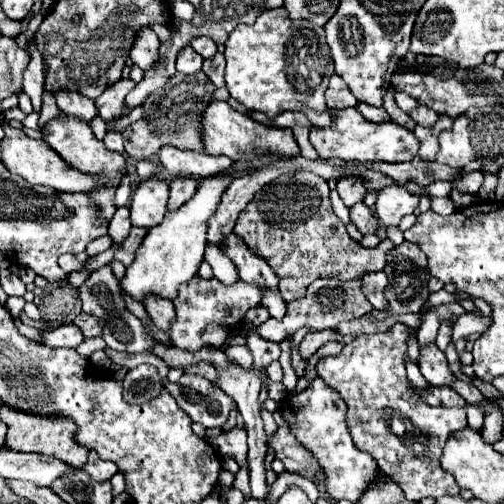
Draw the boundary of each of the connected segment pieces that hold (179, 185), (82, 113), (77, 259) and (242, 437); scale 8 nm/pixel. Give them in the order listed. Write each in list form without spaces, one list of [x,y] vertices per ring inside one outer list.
[[[175,178],[171,182],[167,210],[181,208],[185,202],[189,202],[189,198],[193,198],[195,190],[197,190],[197,182],[193,178]]]
[[[57,90],[55,94],[57,106],[65,112],[65,114],[73,114],[79,116],[83,120],[91,120],[93,116],[97,116],[97,108],[93,104],[93,100],[85,98],[83,94],[77,94],[77,90]]]
[[[63,254],[61,258],[59,258],[59,266],[63,268],[63,272],[75,272],[77,268],[81,268],[83,264],[85,264],[85,260],[87,260],[87,254]]]
[[[235,426],[231,432],[221,434],[215,440],[215,446],[223,456],[231,456],[239,466],[249,468],[249,462],[247,462],[247,434],[245,434],[243,428]]]

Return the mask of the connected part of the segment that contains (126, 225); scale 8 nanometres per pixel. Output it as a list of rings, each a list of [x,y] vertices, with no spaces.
[[[123,206],[123,208],[117,208],[115,216],[111,218],[109,222],[109,236],[113,238],[113,242],[121,244],[127,236],[129,236],[129,230],[131,230],[131,222],[129,222],[129,208]]]

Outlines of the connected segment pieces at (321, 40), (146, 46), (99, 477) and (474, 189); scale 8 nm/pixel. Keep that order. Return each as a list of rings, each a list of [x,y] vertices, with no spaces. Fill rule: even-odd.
[[[285,8],[263,12],[255,24],[239,24],[225,42],[225,82],[233,98],[249,110],[259,110],[273,118],[285,110],[307,110],[315,126],[327,126],[323,92],[335,72],[325,32],[311,22],[291,22]]]
[[[151,28],[141,30],[137,34],[137,40],[131,48],[131,60],[135,66],[139,66],[143,72],[145,70],[153,70],[153,66],[157,66],[157,58],[159,58],[159,38],[155,36],[155,32]]]
[[[89,452],[89,460],[87,460],[87,464],[83,466],[83,470],[87,472],[87,474],[91,474],[91,478],[93,480],[97,480],[97,482],[103,482],[103,480],[109,480],[115,472],[117,472],[117,466],[113,464],[113,462],[109,462],[109,460],[101,460],[99,456],[97,456],[97,452]]]
[[[471,172],[471,174],[465,174],[465,178],[461,178],[461,180],[453,180],[453,186],[457,190],[469,192],[469,194],[477,194],[481,184],[483,184],[483,174],[481,172]]]

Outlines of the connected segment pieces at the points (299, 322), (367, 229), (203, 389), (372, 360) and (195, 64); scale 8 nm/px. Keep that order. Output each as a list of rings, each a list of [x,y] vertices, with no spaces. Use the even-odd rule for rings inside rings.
[[[317,278],[305,292],[303,298],[293,300],[287,304],[287,314],[281,322],[277,318],[269,318],[263,322],[257,332],[259,336],[273,340],[273,342],[283,342],[285,334],[293,334],[303,326],[309,326],[311,332],[315,330],[325,330],[325,328],[335,328],[343,320],[353,320],[359,318],[367,312],[371,312],[373,306],[369,304],[365,292],[363,292],[363,282],[361,278],[355,278],[353,282],[341,282],[341,278]]]
[[[363,202],[355,204],[355,206],[349,210],[349,214],[351,214],[351,222],[353,222],[363,234],[373,234],[373,232],[379,228],[377,218],[373,216],[373,212],[371,212]]]
[[[183,374],[179,382],[167,382],[167,390],[185,410],[193,422],[205,428],[221,428],[231,410],[235,410],[235,400],[229,398],[221,388],[213,386],[205,378]]]
[[[395,324],[383,334],[359,336],[345,344],[335,356],[317,362],[317,374],[333,386],[347,402],[347,422],[353,442],[369,452],[377,466],[391,474],[409,500],[439,498],[459,494],[459,486],[451,474],[441,470],[441,454],[453,430],[467,426],[463,408],[429,406],[411,388],[405,372],[409,326]]]
[[[185,46],[185,48],[179,50],[177,72],[181,72],[181,74],[193,74],[193,72],[201,70],[201,64],[203,64],[203,58],[191,46]]]

